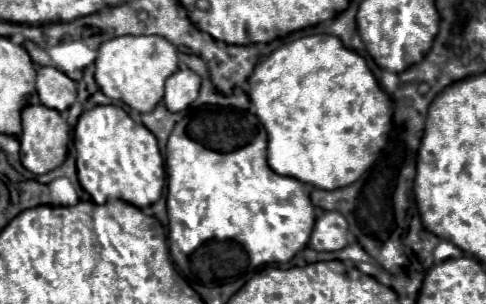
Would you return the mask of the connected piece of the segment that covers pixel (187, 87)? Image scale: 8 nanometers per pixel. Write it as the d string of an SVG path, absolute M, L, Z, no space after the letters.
M178 70L166 80L164 104L170 112L186 110L196 98L200 90L200 76L192 70Z

